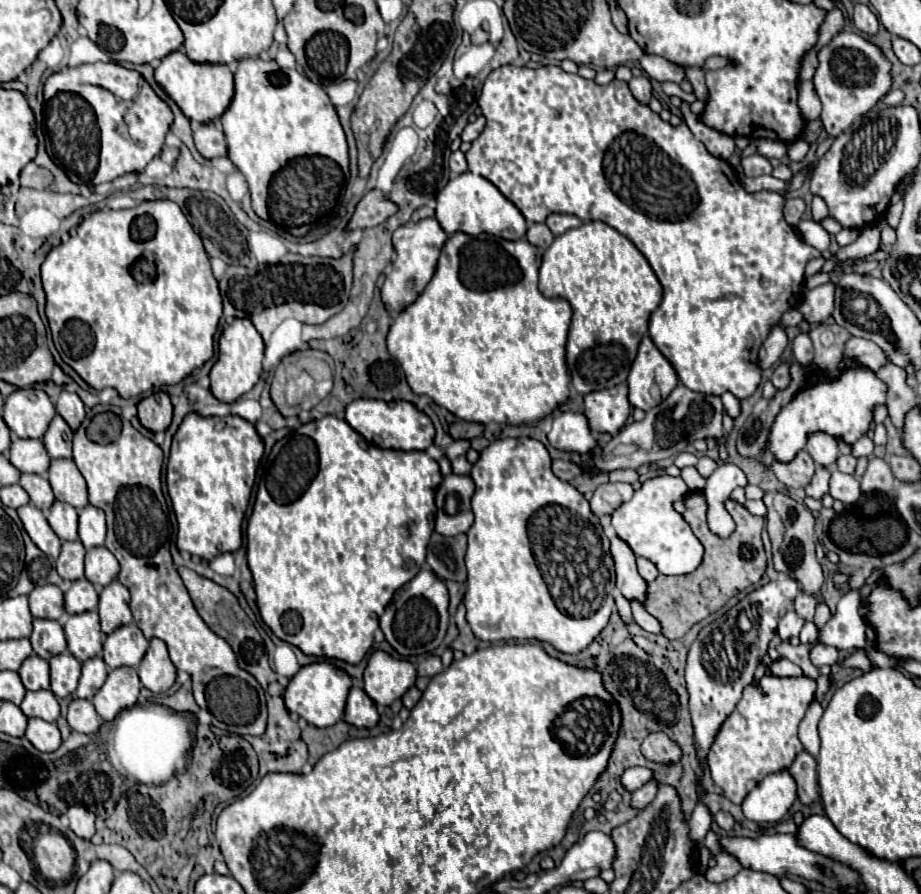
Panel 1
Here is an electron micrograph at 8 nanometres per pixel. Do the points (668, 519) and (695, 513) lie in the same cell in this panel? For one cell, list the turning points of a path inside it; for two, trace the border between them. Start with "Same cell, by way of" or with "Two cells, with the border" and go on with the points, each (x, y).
Two cells, with the border (659, 574), (665, 576), (690, 575), (702, 564), (705, 553), (704, 546), (700, 543), (698, 537), (694, 535), (692, 528), (686, 523), (682, 515)

